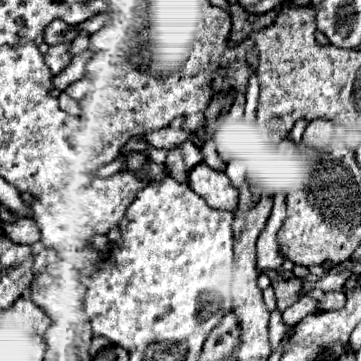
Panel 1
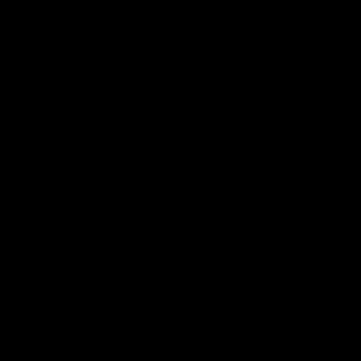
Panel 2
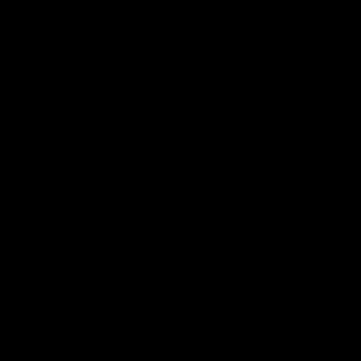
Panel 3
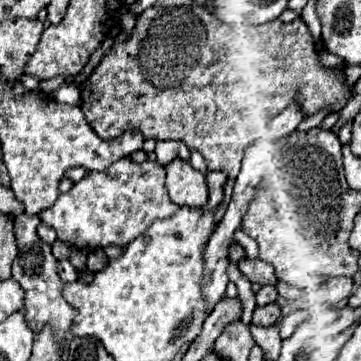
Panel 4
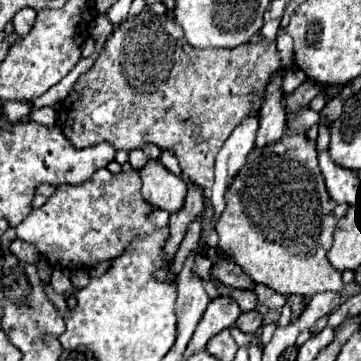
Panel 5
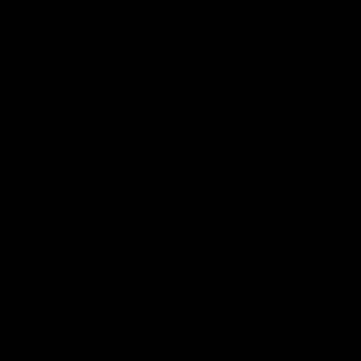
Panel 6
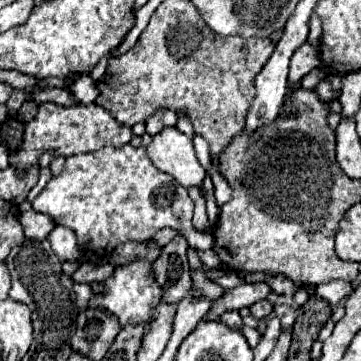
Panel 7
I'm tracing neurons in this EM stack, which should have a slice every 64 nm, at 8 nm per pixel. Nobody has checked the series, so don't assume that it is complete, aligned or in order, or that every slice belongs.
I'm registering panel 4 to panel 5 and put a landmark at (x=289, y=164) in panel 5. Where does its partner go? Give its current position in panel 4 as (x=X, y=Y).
(x=310, y=146)

